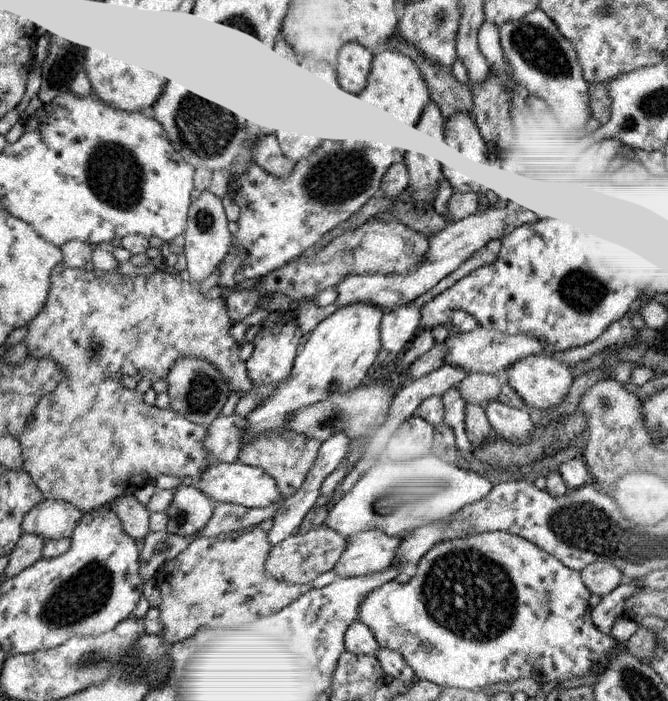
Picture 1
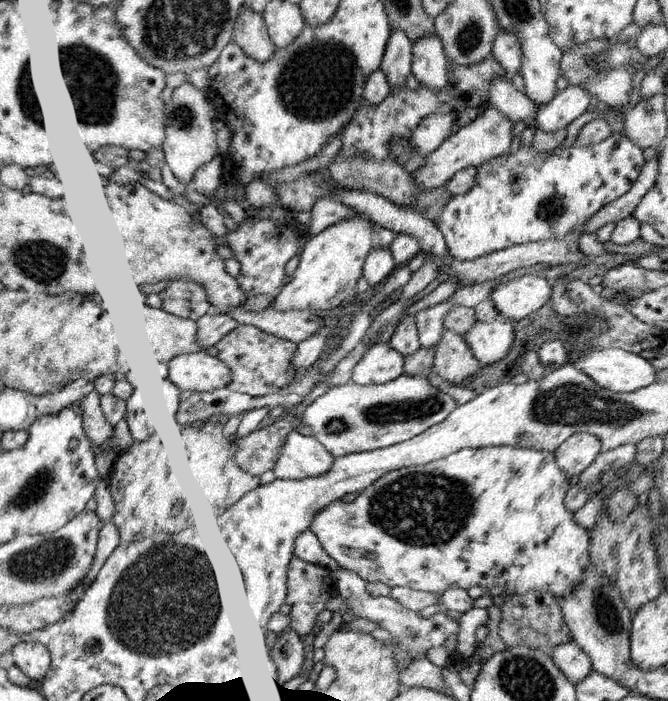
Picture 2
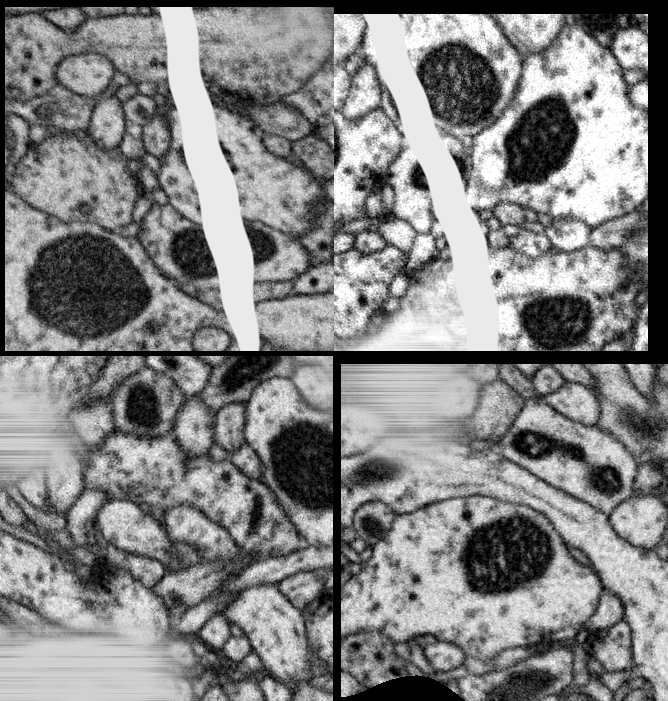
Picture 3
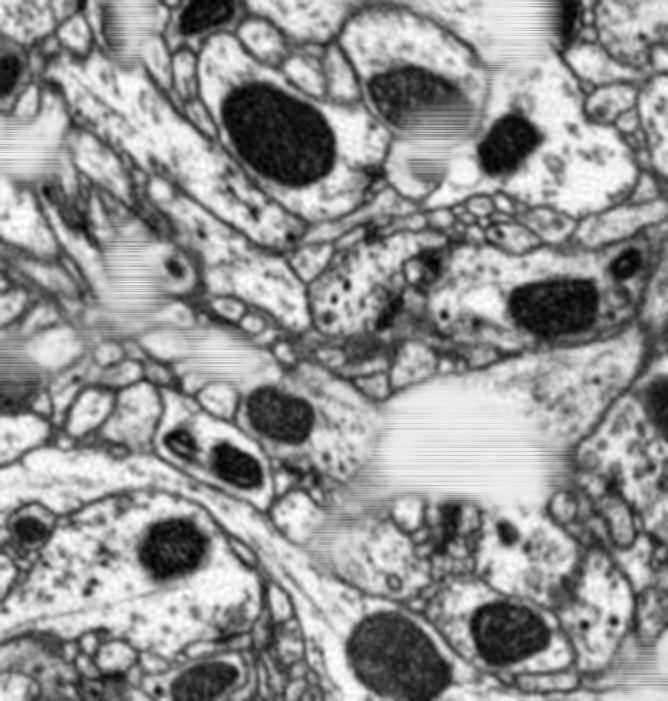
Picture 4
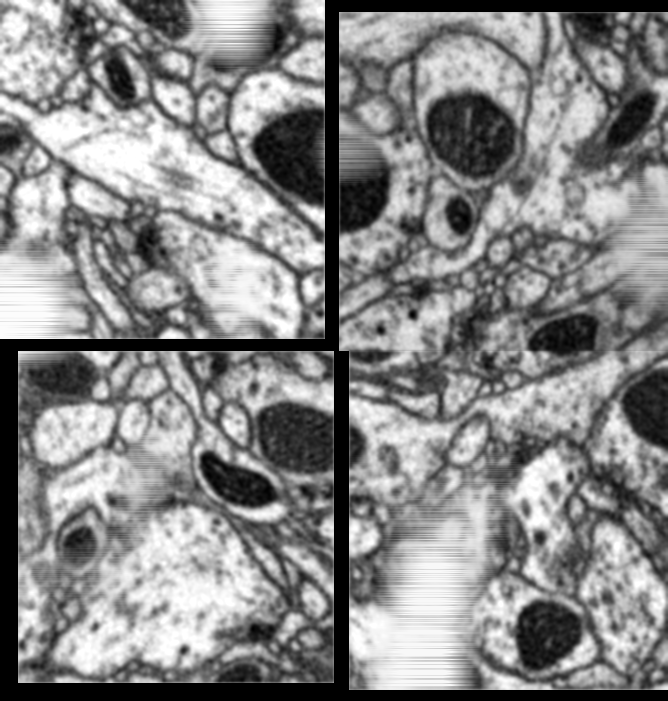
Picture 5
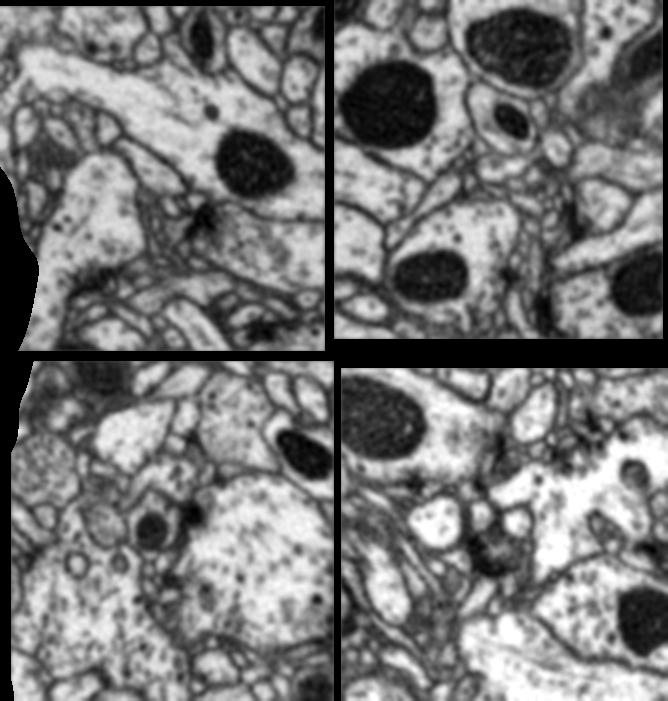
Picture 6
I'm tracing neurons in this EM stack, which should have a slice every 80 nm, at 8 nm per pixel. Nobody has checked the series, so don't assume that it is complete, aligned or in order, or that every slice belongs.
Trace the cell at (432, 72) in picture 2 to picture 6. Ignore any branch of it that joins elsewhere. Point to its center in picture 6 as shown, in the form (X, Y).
(256, 65)

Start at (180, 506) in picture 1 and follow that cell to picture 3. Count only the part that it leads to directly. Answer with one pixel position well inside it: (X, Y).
(109, 120)

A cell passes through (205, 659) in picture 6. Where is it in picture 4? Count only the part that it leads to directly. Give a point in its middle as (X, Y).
(115, 656)

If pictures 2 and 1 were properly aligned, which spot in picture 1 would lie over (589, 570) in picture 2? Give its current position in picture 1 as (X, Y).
(627, 670)

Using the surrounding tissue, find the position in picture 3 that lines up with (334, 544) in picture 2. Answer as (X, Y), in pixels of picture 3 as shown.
(586, 606)

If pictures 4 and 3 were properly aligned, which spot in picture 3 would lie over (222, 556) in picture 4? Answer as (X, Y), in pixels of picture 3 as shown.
(555, 565)

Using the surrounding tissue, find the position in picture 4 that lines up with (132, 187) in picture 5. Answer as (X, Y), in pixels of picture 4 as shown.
(118, 144)

